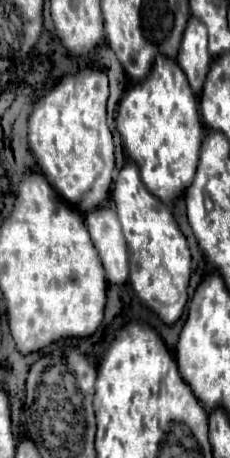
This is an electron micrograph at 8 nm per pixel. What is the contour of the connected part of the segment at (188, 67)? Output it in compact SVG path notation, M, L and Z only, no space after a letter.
M191 16L187 30L183 34L177 64L185 72L195 96L201 94L203 82L205 82L205 76L209 72L209 64L211 64L209 50L205 50L205 46L207 46L205 26L201 26L201 22L197 22L197 18Z

